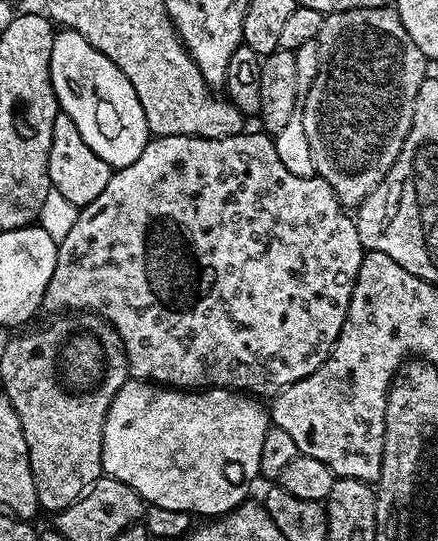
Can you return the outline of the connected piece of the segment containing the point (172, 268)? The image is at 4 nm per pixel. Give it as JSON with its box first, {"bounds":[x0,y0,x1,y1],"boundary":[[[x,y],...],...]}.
{"bounds":[41,129,364,397],"boundary":[[[258,129],[249,131],[219,139],[197,139],[191,135],[151,138],[144,153],[140,153],[132,165],[117,168],[108,185],[104,185],[104,193],[79,210],[76,225],[72,225],[68,237],[57,244],[52,277],[46,280],[41,310],[54,311],[50,313],[91,311],[93,315],[108,320],[126,350],[126,366],[131,380],[149,381],[171,389],[228,387],[254,397],[273,397],[288,385],[316,373],[334,348],[348,313],[356,273],[360,273],[364,254],[360,233],[354,219],[346,216],[349,214],[328,181],[317,175],[296,177],[296,173],[288,173],[276,153],[273,138]]]}

